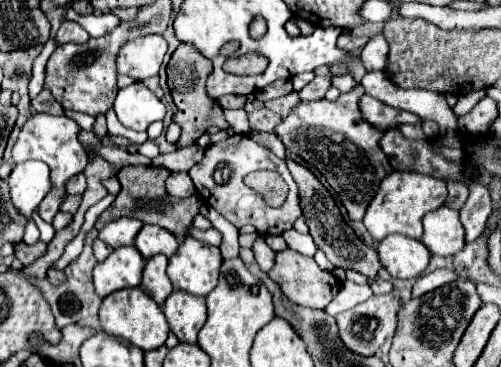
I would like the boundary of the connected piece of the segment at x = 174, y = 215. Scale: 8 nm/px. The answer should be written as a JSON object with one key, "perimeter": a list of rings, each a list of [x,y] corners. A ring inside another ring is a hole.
{"perimeter":[[[123,167],[117,173],[117,179],[121,183],[121,193],[117,195],[115,203],[111,203],[111,207],[105,211],[109,215],[109,219],[105,219],[103,215],[97,219],[95,227],[103,229],[107,223],[129,215],[135,217],[143,223],[151,223],[151,225],[159,225],[165,227],[167,231],[171,231],[175,237],[179,237],[179,241],[185,237],[187,227],[191,225],[193,217],[199,213],[201,207],[201,199],[197,195],[187,197],[187,199],[175,199],[165,191],[165,179],[171,175],[169,169],[163,167]]]}

